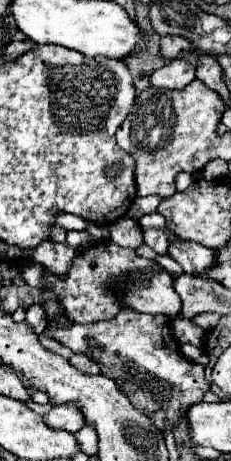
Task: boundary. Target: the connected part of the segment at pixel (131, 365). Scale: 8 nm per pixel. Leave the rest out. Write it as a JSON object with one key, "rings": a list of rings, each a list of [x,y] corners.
{"rings":[[[122,308],[112,320],[98,320],[92,324],[68,322],[70,326],[64,328],[58,320],[52,320],[44,334],[78,354],[92,356],[102,374],[114,380],[128,400],[160,430],[164,430],[164,426],[174,430],[174,426],[182,422],[186,406],[202,400],[210,390],[204,378],[204,366],[180,356],[178,342],[168,326],[168,316],[148,316]]]}

